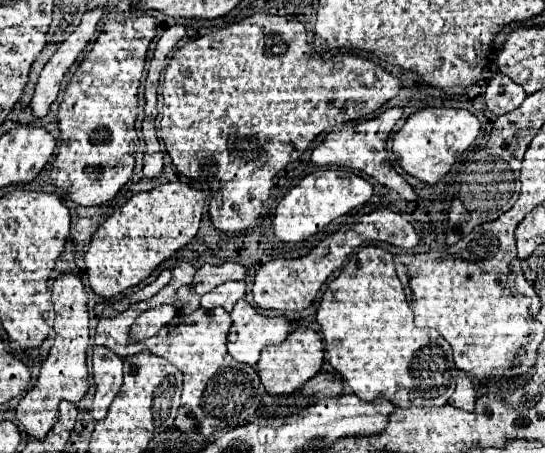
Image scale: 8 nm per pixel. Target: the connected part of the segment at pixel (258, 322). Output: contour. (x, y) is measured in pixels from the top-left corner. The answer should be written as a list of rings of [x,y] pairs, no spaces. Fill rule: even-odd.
[[[239,300],[231,312],[231,330],[227,336],[229,354],[245,364],[257,364],[259,352],[269,344],[287,338],[291,324],[285,316],[263,316],[247,300]]]

